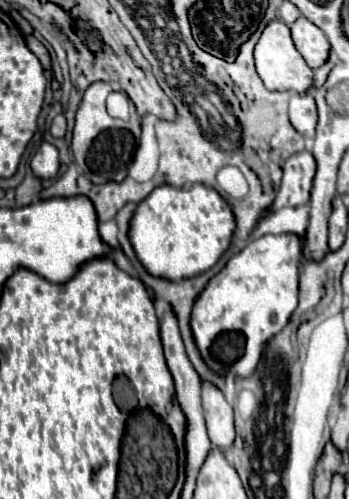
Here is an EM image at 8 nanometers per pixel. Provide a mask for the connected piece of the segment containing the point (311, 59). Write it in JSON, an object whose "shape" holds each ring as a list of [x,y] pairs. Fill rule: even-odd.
{"shape":[[[299,17],[293,25],[291,25],[291,37],[293,43],[297,47],[297,51],[303,55],[305,63],[315,69],[321,67],[327,57],[329,57],[329,41],[325,37],[325,33],[313,25],[309,19]]]}

